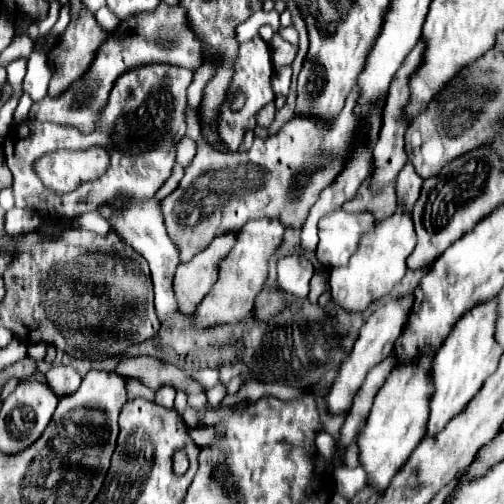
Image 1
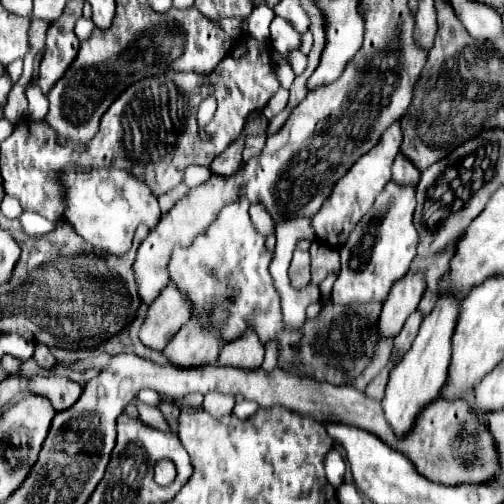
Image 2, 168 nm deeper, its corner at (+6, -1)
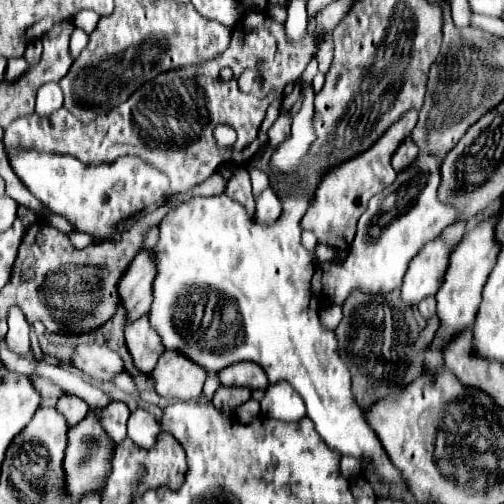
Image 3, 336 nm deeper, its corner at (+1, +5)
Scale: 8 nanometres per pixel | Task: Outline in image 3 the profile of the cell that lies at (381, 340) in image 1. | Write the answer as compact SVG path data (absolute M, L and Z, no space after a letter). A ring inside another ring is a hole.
M441 237L425 243L421 251L413 257L401 287L401 297L409 305L419 303L425 297L431 297L439 291L445 271L449 267L451 245Z

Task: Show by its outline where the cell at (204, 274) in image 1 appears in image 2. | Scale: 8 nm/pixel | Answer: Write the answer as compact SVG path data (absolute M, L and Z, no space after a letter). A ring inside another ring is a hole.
M176 283L164 287L160 295L152 301L148 317L140 329L140 339L152 349L164 349L174 333L190 319L192 303L176 287Z

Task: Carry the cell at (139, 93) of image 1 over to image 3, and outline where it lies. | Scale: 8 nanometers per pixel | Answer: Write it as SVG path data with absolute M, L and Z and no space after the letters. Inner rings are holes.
M249 11L235 25L227 51L197 69L197 83L195 65L171 69L157 75L153 83L143 85L125 103L111 109L91 131L87 123L75 119L67 109L59 109L49 117L35 113L19 117L5 129L5 141L41 153L73 155L85 165L103 165L113 163L121 155L139 155L167 173L173 193L185 193L211 177L219 165L245 165L267 145L267 129L279 117L285 85L301 77L309 61L317 57L317 51L319 43L313 31L307 31L307 37L295 43L287 37L285 25L275 23L271 17L265 17L265 13ZM231 65L237 69L233 71L233 79L227 83L219 81L219 71ZM243 71L255 73L253 85L247 91L239 87ZM217 125L229 125L237 131L235 145L219 147L215 143L213 129Z

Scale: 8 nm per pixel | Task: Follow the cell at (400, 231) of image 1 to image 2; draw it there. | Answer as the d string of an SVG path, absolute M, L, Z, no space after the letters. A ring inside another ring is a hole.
M390 183L376 199L372 211L364 215L364 219L356 225L348 241L340 249L342 269L332 289L332 303L348 305L348 303L366 303L366 301L384 301L390 287L406 275L412 259L416 257L418 235L412 225L414 213L414 189L398 187ZM398 265L398 267L388 267Z

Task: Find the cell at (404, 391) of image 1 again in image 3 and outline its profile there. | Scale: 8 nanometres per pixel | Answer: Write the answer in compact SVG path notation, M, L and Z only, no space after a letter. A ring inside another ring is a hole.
M501 209L491 213L483 223L479 223L471 231L467 231L465 237L461 239L461 243L451 253L451 265L447 269L447 275L445 275L441 289L437 291L437 315L441 319L441 327L435 335L431 347L425 351L425 359L429 363L427 371L443 365L441 345L445 345L445 341L449 341L449 337L459 333L461 329L471 327L475 321L475 315L477 315L477 309L481 303L483 285L485 285L489 273L493 271L493 267L497 263L497 255L501 251L501 243L495 237L495 225L497 225L499 217L501 217Z

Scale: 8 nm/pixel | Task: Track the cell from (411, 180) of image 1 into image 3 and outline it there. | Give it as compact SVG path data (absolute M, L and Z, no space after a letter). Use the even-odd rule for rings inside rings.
M409 137L403 139L401 145L397 147L397 151L395 151L393 157L391 157L391 165L393 165L393 169L399 173L401 169L409 167L409 165L415 161L417 153L419 153L419 149L413 145L413 141L411 141Z

